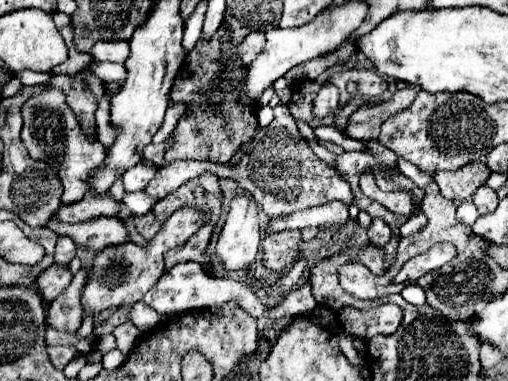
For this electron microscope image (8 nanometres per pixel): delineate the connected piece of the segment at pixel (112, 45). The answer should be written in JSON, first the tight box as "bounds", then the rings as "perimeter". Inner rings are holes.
{"bounds":[92,40,128,62],"perimeter":[[[98,40],[92,46],[92,58],[96,62],[124,62],[128,56],[126,40]]]}

